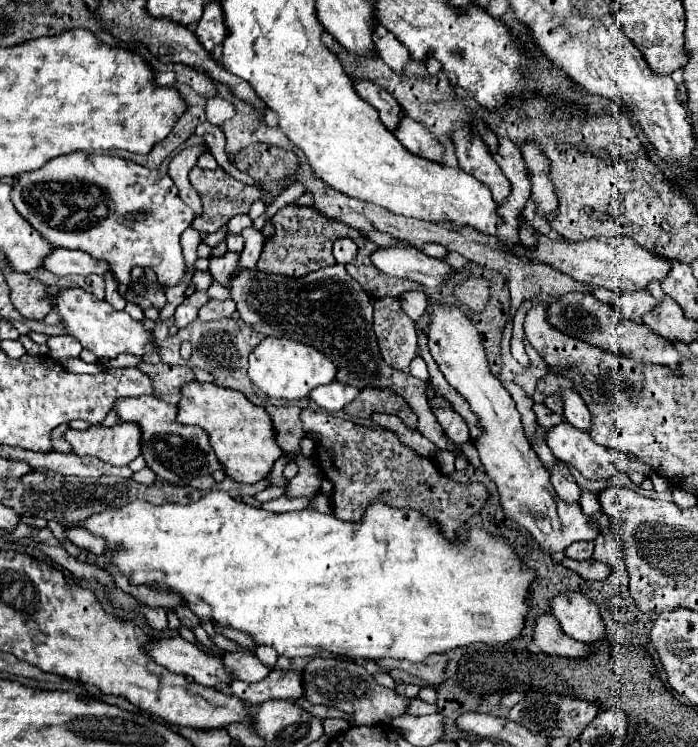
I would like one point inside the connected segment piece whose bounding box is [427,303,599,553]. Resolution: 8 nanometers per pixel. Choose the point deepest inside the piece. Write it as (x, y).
(527, 496)

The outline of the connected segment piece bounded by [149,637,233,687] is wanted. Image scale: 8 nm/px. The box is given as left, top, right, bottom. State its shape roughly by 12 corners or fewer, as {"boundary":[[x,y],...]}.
{"boundary":[[181,637],[149,651],[165,669],[205,687],[225,687],[233,675]]}

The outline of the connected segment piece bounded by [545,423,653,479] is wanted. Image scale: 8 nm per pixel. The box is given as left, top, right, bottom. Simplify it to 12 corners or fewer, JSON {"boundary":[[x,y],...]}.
{"boundary":[[569,423],[549,429],[549,449],[587,479],[653,469],[601,447]]}

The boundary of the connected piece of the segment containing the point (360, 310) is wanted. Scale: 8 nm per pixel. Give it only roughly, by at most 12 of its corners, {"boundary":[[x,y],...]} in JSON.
{"boundary":[[341,263],[303,279],[243,269],[239,317],[323,351],[337,381],[387,387],[439,449],[459,453],[427,383],[385,365],[373,297]]}

